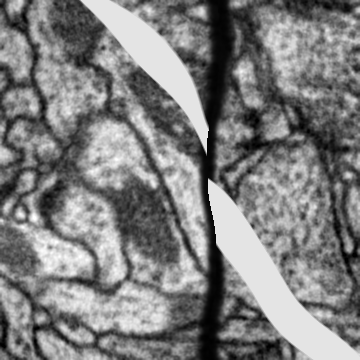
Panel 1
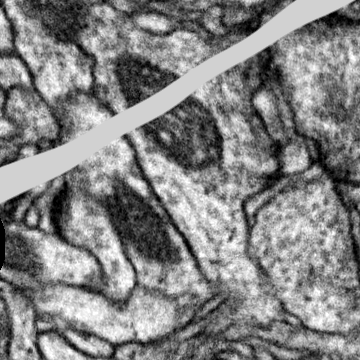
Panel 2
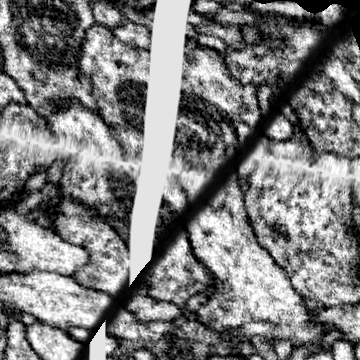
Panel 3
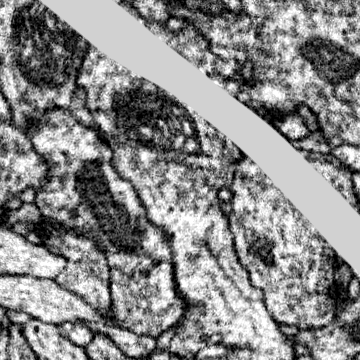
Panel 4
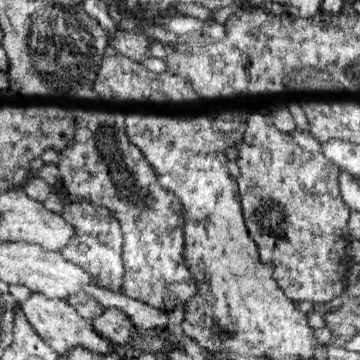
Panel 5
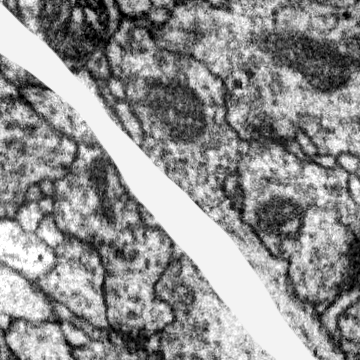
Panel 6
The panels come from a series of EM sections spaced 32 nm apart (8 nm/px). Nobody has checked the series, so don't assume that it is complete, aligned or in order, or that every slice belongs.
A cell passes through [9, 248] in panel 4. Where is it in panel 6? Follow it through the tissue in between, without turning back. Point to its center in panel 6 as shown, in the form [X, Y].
[5, 241]

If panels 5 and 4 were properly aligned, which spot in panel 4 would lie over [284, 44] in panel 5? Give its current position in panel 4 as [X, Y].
[293, 17]

